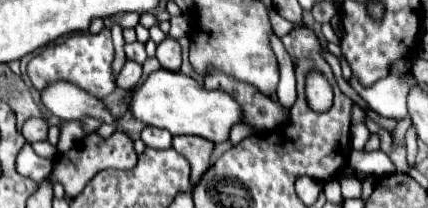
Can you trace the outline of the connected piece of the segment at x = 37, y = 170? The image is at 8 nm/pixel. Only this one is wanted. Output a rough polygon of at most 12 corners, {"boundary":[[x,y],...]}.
{"boundary":[[29,144],[17,156],[17,170],[37,184],[51,174],[53,160]]}

